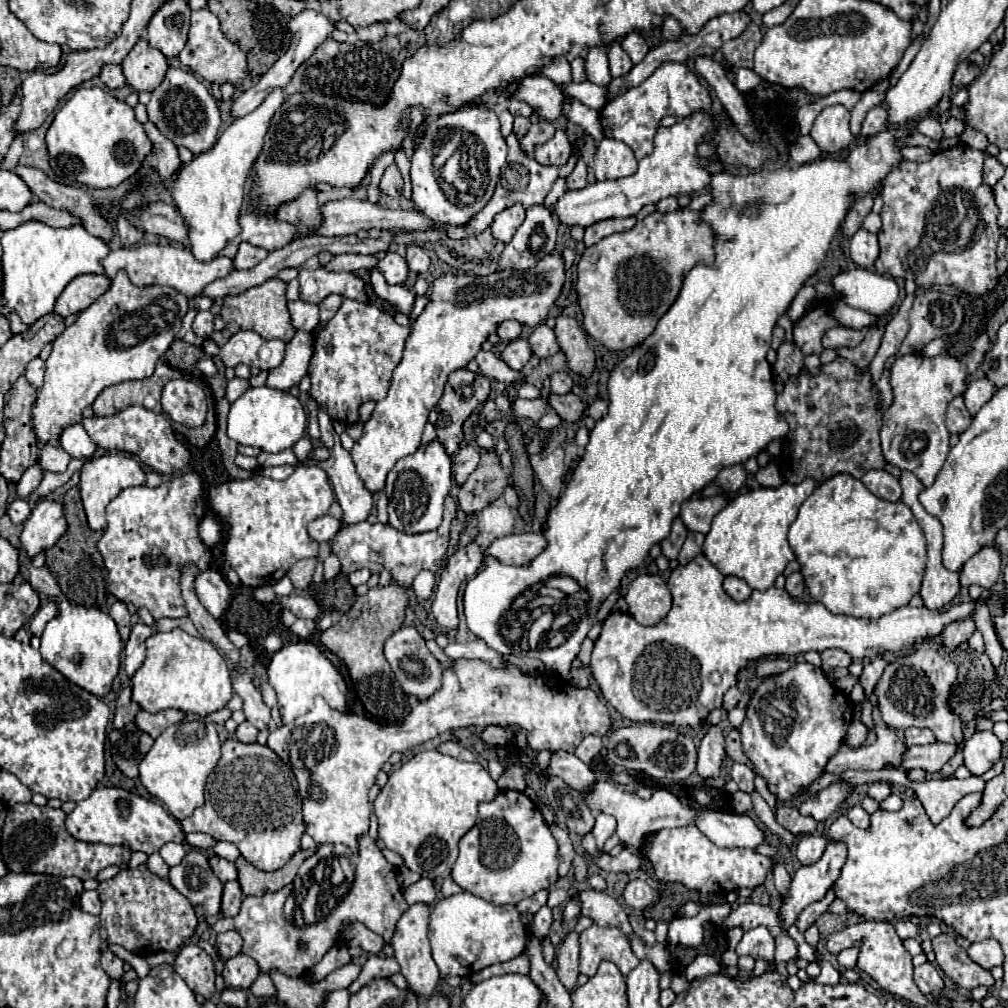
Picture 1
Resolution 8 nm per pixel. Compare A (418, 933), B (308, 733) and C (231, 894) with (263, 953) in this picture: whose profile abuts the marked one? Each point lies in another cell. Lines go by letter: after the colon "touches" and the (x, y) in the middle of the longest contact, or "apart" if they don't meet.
A: touches (397, 922)
B: touches (343, 845)
C: touches (237, 912)

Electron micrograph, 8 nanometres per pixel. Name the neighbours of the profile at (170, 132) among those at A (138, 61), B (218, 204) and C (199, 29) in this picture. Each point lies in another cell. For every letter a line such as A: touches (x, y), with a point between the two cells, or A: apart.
A: touches (163, 78)
B: touches (214, 143)
C: touches (191, 71)

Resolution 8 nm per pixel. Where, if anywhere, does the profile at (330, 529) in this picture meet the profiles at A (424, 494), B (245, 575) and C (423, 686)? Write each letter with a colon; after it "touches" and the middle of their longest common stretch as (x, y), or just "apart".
A: apart
B: touches (307, 530)
C: apart

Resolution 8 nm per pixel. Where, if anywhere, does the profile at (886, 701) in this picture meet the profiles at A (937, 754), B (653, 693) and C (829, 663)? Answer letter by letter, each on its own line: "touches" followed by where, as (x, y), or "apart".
A: touches (947, 742)
B: touches (914, 643)
C: apart

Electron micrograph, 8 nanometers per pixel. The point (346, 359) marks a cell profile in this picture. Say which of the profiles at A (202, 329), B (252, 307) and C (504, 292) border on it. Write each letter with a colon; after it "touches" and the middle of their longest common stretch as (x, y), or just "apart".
A: apart
B: apart
C: touches (395, 366)

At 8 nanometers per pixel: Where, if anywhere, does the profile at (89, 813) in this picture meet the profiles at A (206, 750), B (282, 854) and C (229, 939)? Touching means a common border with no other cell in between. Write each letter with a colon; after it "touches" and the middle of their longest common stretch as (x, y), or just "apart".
A: touches (165, 808)
B: touches (181, 828)
C: apart

